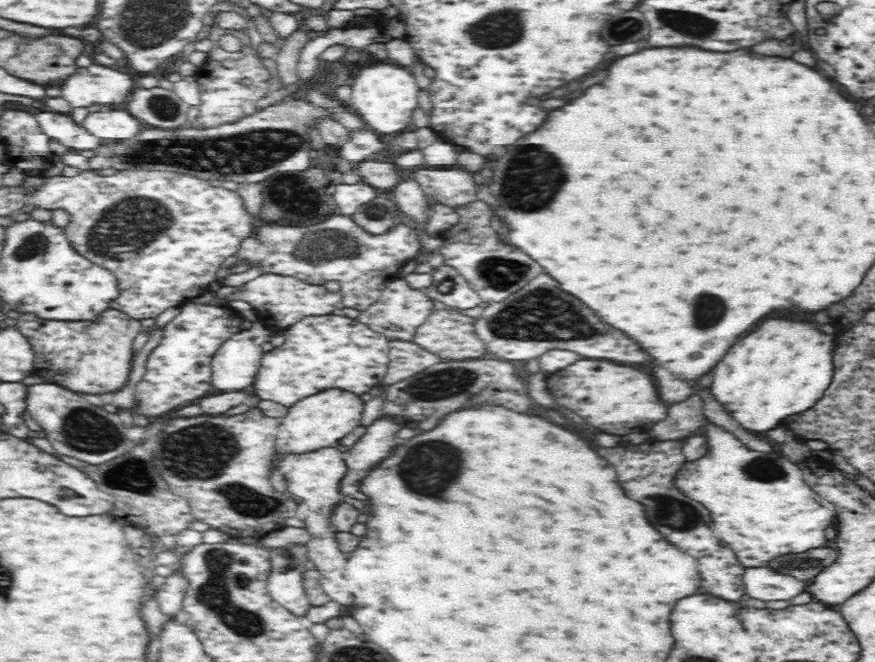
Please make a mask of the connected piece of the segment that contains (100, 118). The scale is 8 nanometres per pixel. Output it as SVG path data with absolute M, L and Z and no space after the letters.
M124 110L91 111L82 123L94 136L102 140L126 140L140 132L144 126Z

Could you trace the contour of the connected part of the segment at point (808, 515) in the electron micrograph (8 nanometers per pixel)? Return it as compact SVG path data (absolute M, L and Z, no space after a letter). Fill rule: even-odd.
M715 424L704 426L704 436L708 440L708 452L696 462L684 462L684 470L680 470L680 490L688 498L704 504L710 510L714 522L712 530L716 538L732 548L746 568L766 566L780 554L806 552L810 548L820 548L826 544L824 534L836 518L836 508L806 484L796 463L792 464L785 456L748 450L746 444L731 432L726 432Z

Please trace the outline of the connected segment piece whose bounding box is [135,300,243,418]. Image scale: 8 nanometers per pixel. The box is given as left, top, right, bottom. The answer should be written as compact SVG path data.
M189 300L181 307L180 313L162 328L159 345L151 351L145 365L146 372L135 391L136 414L148 418L164 416L166 412L196 402L212 388L208 382L208 364L212 354L240 328L243 317L230 306L210 305Z

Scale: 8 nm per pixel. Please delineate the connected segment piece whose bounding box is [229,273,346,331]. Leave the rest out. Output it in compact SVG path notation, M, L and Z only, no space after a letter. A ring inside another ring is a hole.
M262 273L260 277L245 283L243 290L242 293L230 294L229 298L249 302L264 325L274 331L286 329L312 314L330 314L338 308L346 307L340 290L329 291L324 286L307 284L304 280L283 274Z

